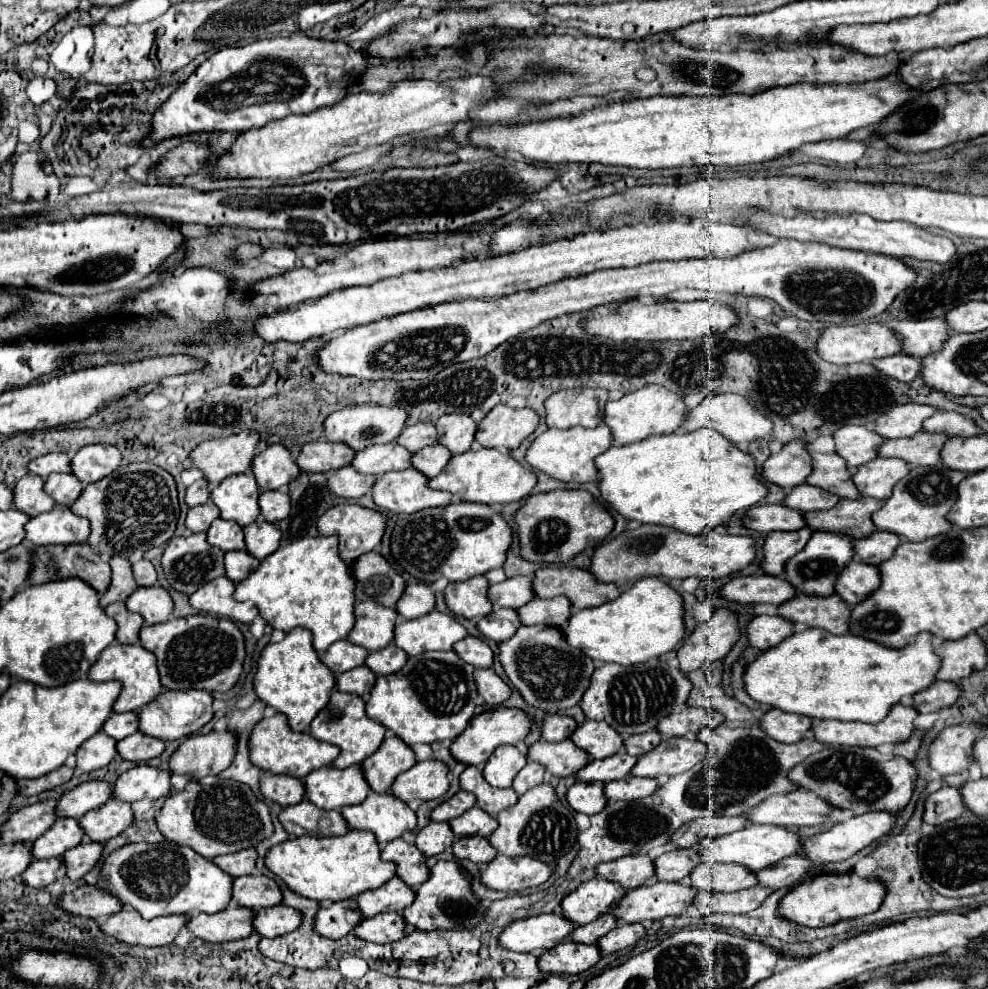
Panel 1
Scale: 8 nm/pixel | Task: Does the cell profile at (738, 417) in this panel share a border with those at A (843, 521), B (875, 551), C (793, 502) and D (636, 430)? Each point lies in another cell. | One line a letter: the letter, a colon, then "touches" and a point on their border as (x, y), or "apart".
A: apart
B: apart
C: apart
D: touches (685, 417)

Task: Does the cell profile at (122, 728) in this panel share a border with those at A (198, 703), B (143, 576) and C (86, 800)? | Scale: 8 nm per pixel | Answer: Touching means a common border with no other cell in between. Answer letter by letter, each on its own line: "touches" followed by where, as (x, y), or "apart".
A: touches (138, 720)
B: apart
C: apart

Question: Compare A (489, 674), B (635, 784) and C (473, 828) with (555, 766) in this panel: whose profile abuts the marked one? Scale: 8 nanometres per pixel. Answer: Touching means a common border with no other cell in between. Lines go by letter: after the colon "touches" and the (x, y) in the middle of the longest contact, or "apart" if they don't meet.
A: apart
B: apart
C: apart

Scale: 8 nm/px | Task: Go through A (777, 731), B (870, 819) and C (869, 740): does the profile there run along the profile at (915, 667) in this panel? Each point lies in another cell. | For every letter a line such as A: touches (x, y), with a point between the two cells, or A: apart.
A: touches (792, 712)
B: apart
C: touches (857, 720)

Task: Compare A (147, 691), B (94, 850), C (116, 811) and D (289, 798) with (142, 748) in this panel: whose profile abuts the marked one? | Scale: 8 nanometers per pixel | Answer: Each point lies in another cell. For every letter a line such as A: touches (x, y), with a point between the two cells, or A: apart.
A: apart
B: apart
C: apart
D: apart

